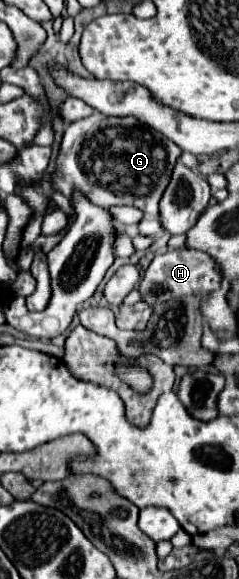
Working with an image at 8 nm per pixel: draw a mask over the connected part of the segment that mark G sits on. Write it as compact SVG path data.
M95 111L93 115L67 125L57 157L53 189L69 197L75 187L99 207L131 205L141 209L145 217L157 219L159 199L179 157L181 149L169 141L169 137L137 121L137 117L105 117Z

